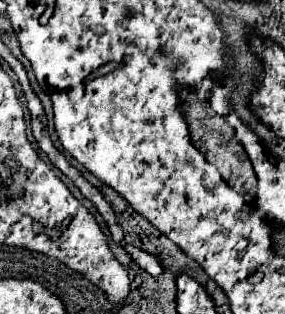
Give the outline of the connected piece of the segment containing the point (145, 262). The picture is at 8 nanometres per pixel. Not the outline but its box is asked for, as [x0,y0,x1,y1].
[126,247,164,275]

